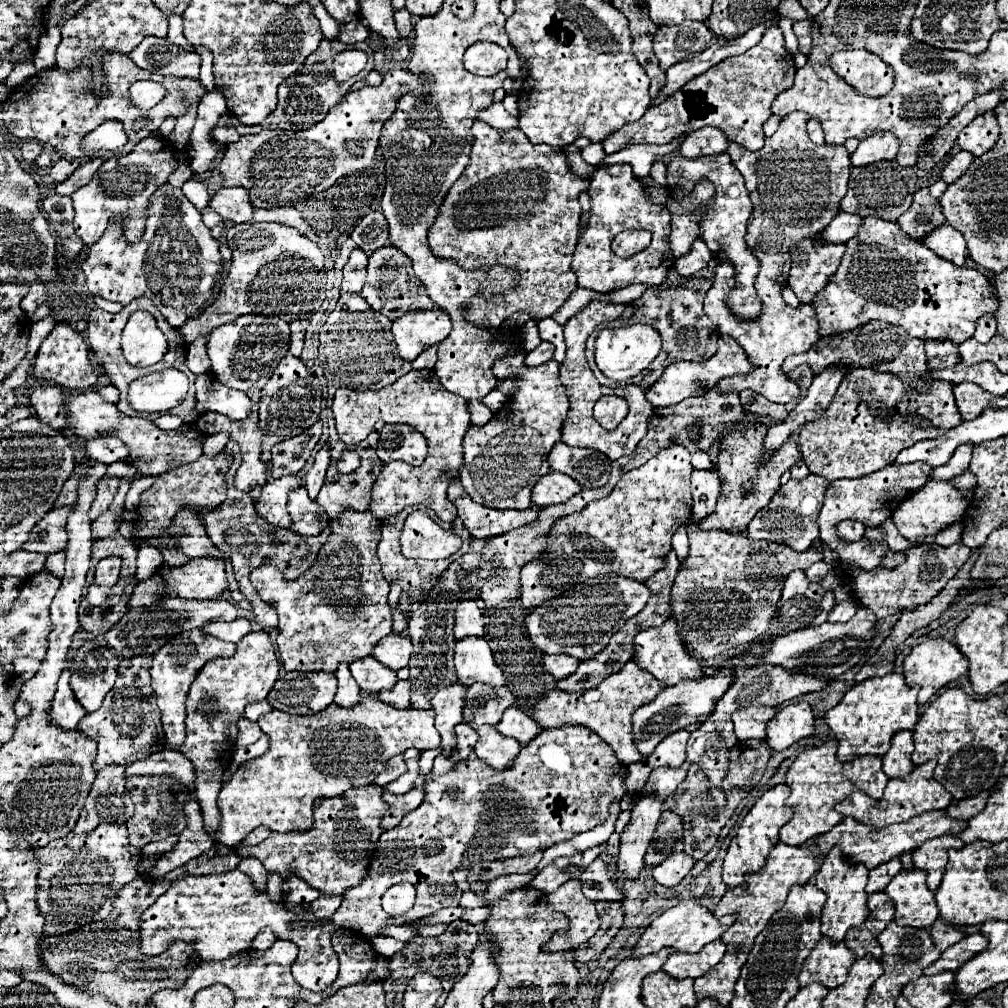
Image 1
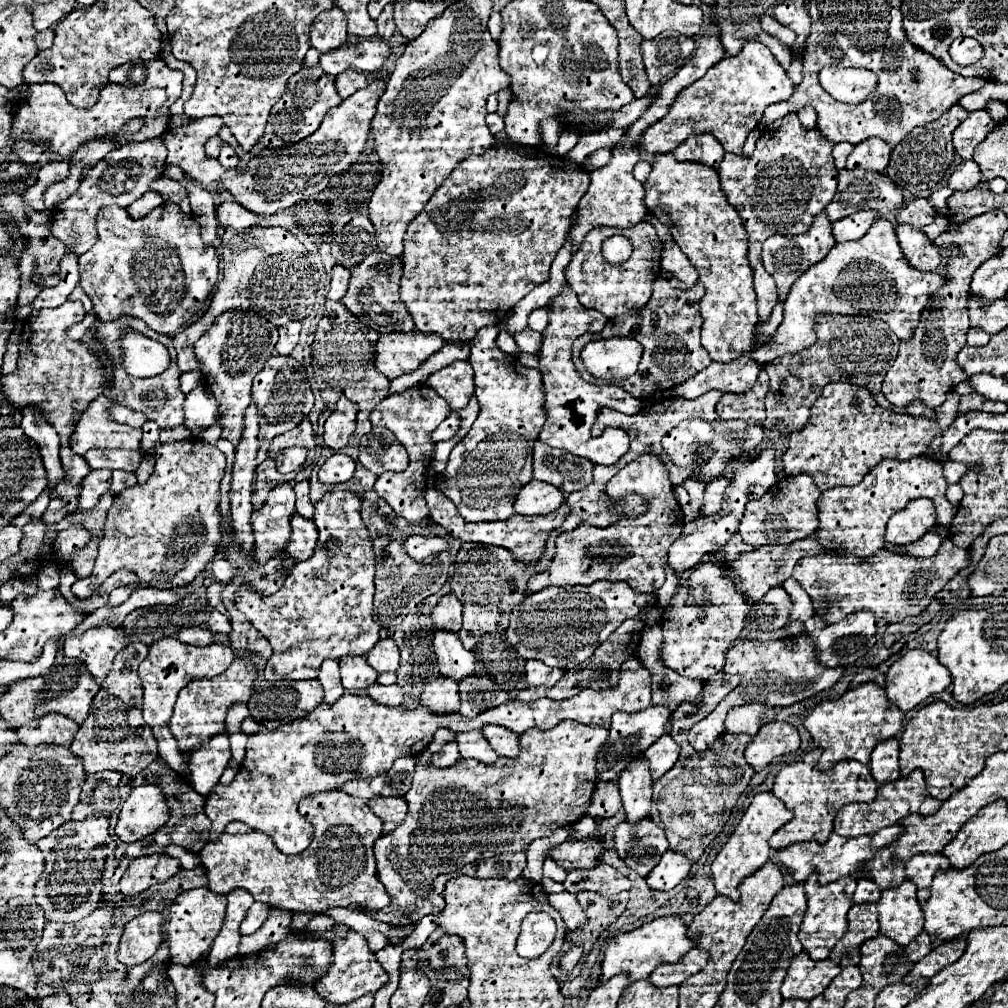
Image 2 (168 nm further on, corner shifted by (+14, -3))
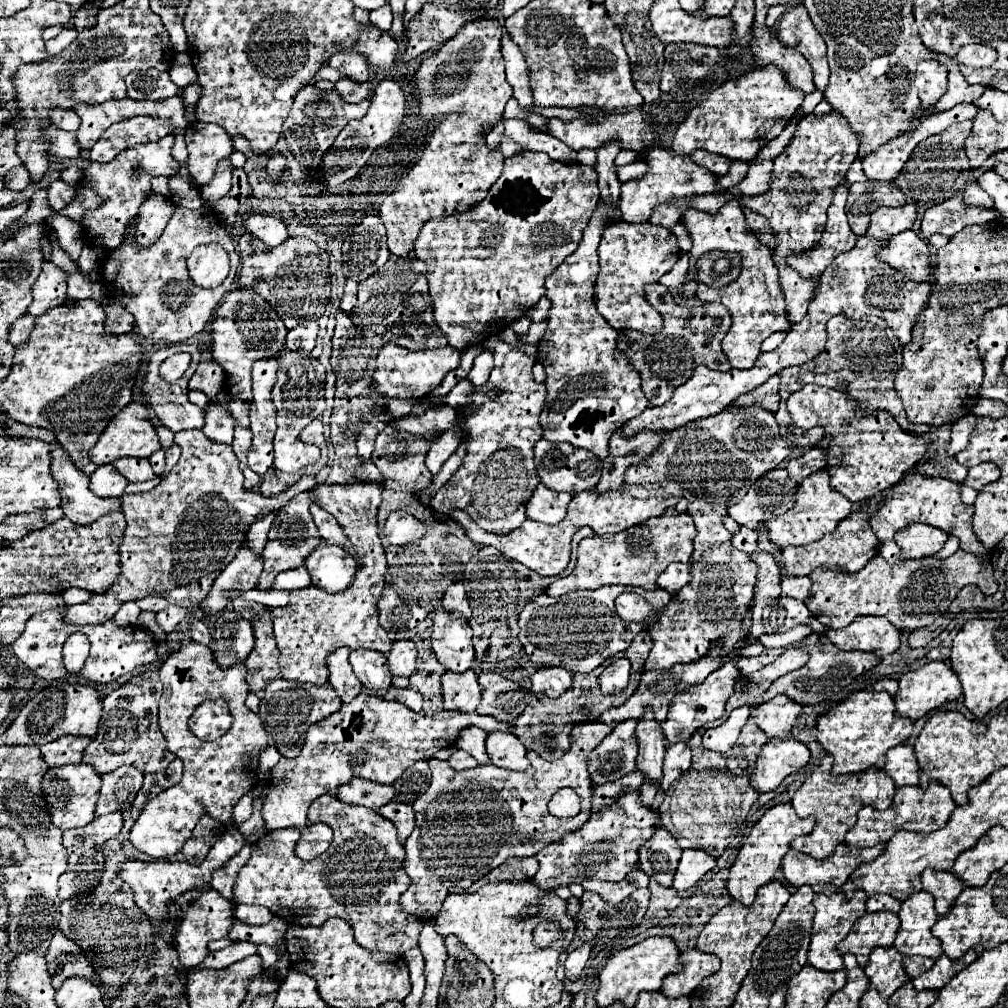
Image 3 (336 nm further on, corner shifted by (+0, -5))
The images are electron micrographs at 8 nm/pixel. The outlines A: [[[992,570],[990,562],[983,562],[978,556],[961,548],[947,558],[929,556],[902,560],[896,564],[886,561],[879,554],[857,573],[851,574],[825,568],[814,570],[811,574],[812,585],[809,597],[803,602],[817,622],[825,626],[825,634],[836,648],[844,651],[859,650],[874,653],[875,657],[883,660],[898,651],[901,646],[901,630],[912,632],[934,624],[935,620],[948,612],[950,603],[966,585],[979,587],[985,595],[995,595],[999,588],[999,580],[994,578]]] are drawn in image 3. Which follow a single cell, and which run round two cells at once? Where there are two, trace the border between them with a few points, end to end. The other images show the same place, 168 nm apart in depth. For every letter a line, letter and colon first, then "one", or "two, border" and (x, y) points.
A: two, border (826, 629), (828, 627), (842, 628), (860, 615), (882, 615), (900, 630)

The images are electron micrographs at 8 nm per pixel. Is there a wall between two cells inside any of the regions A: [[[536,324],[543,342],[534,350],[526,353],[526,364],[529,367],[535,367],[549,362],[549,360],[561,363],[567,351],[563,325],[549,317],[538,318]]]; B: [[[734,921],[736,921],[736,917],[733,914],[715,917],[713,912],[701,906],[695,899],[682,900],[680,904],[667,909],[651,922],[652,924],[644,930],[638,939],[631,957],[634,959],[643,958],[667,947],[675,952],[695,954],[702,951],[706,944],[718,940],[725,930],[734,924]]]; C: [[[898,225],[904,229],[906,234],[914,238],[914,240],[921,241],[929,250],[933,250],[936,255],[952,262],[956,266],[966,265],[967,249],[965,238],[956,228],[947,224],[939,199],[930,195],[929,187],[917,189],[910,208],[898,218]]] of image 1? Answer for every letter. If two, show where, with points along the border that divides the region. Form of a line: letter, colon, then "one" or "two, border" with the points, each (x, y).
A: two, border (543, 341), (548, 341), (553, 346), (553, 359)
B: one
C: two, border (946, 222), (933, 227), (921, 240)

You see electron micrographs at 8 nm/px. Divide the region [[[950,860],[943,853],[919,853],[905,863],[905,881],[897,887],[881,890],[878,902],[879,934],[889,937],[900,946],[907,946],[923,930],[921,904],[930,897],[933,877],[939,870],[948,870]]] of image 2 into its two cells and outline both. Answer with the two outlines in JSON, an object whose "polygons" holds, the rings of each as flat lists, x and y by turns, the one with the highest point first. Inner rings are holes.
{"polygons":[[[919,853,905,863,905,878,913,881,920,904,930,897,933,877,939,870,948,870,950,860,943,853]],[[905,878,897,887,881,890,878,902,879,934,900,946,907,946,923,930,923,912,917,888]]]}

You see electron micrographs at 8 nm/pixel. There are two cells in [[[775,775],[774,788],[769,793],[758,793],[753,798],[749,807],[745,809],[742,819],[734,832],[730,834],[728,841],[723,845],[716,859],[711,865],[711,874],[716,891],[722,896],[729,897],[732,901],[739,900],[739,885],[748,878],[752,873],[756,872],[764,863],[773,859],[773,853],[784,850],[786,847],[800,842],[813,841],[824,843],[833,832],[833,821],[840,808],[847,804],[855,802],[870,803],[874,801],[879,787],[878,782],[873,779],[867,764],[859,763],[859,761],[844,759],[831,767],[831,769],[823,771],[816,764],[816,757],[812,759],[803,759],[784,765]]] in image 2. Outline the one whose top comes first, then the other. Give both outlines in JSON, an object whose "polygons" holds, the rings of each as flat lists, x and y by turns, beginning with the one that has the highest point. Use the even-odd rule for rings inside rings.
{"polygons":[[[816,757,801,758,795,763,782,766,779,770,771,792,786,807,792,809,793,817,770,837,769,845,774,854,795,843,826,842,833,832,833,821,838,810,847,804,874,801,879,787,867,764,850,759,839,761,831,769,823,771,818,768]],[[758,793,753,798,749,807,745,809,742,819,734,832,730,834,728,841,723,845,716,859,711,865,711,874,716,891,722,896,729,897,732,901,739,900,739,885,756,872,764,863,773,859,773,853,769,845,770,837,785,823,792,820,793,812,780,802,774,793]]]}

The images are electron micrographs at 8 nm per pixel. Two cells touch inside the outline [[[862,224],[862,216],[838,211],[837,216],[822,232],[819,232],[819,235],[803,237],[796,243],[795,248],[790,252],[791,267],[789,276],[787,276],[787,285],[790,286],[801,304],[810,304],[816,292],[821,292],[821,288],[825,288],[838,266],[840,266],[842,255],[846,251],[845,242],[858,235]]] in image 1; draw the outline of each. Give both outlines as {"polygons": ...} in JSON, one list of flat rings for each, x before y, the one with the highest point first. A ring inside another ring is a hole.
{"polygons":[[[838,211,832,222,822,232,819,232,819,240,825,243,845,244,845,242,854,239,858,235,862,224,862,216]],[[819,235,803,237,796,243,795,248,790,252,791,267,789,276,787,276,787,285,790,286,801,304,810,304,816,292,821,292,821,288,825,288,838,266,840,266,844,251,846,251,846,243,821,242]]]}

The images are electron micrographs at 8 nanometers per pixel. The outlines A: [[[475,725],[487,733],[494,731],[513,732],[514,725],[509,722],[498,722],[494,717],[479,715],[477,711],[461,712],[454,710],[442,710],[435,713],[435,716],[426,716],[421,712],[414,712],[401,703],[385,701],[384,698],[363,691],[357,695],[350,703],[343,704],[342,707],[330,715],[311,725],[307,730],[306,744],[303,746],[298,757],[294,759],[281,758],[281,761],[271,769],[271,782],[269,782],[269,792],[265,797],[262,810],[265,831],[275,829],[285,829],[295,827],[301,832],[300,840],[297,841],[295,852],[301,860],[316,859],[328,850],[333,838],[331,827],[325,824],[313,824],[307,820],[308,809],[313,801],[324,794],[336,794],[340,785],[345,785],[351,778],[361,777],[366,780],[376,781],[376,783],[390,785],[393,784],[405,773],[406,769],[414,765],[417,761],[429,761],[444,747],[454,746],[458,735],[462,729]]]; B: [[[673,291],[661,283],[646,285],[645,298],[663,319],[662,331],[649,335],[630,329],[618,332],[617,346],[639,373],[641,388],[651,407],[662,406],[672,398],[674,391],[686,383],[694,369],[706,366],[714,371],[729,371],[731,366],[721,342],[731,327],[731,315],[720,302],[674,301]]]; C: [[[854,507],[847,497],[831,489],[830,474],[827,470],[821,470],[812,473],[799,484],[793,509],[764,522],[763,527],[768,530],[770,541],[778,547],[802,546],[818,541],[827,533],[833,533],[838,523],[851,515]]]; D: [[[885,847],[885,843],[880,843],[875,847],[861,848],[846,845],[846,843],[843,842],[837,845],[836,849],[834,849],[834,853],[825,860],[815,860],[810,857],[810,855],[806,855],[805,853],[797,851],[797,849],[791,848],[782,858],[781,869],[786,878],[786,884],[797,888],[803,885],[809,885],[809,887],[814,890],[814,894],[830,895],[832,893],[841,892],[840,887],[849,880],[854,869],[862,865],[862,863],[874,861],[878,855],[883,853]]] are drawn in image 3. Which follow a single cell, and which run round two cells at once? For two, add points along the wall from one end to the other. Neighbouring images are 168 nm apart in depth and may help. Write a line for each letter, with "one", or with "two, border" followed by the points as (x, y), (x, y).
A: one
B: one
C: one
D: one

